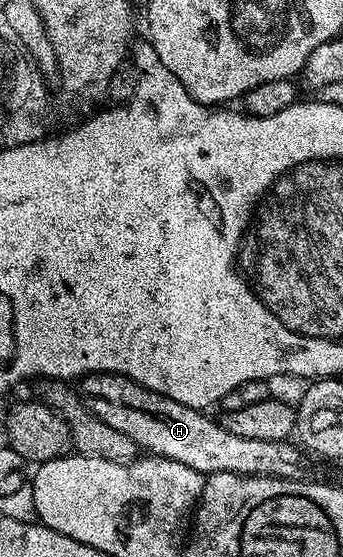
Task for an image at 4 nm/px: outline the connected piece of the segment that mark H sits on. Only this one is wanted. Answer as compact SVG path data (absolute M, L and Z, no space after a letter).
M85 373L78 383L79 393L86 399L88 411L98 416L98 420L110 424L110 428L126 432L126 436L135 440L137 447L144 449L145 446L149 455L173 458L205 476L218 472L270 474L274 478L296 478L299 475L298 456L285 443L234 436L226 432L215 417L207 418L207 413L193 406L183 406L158 392L147 390L125 374Z

